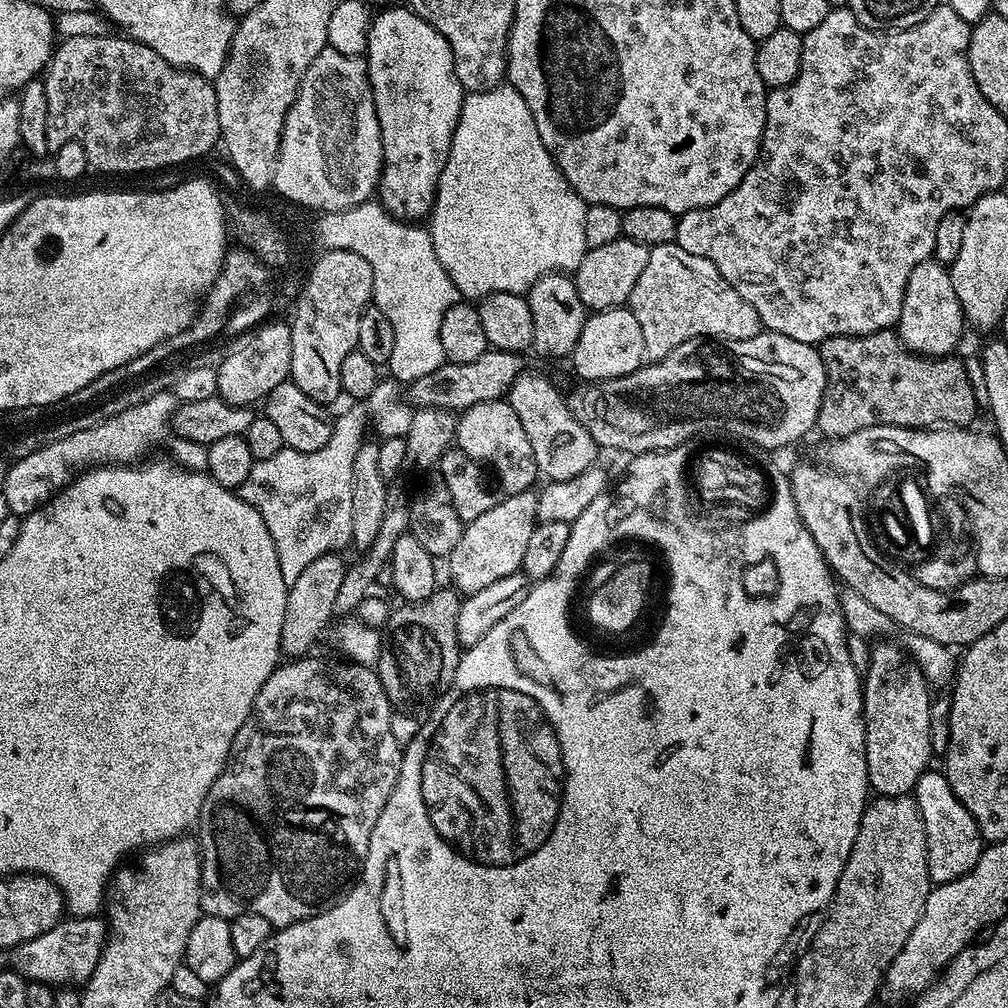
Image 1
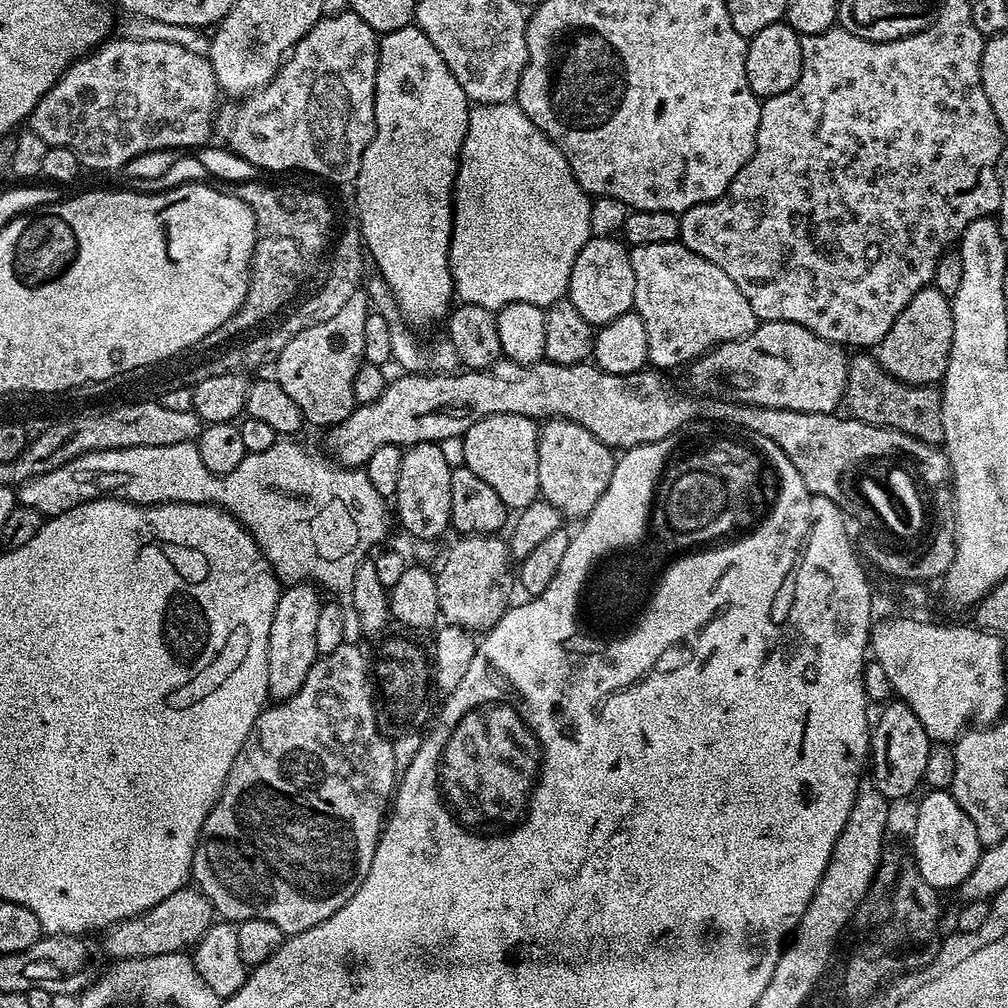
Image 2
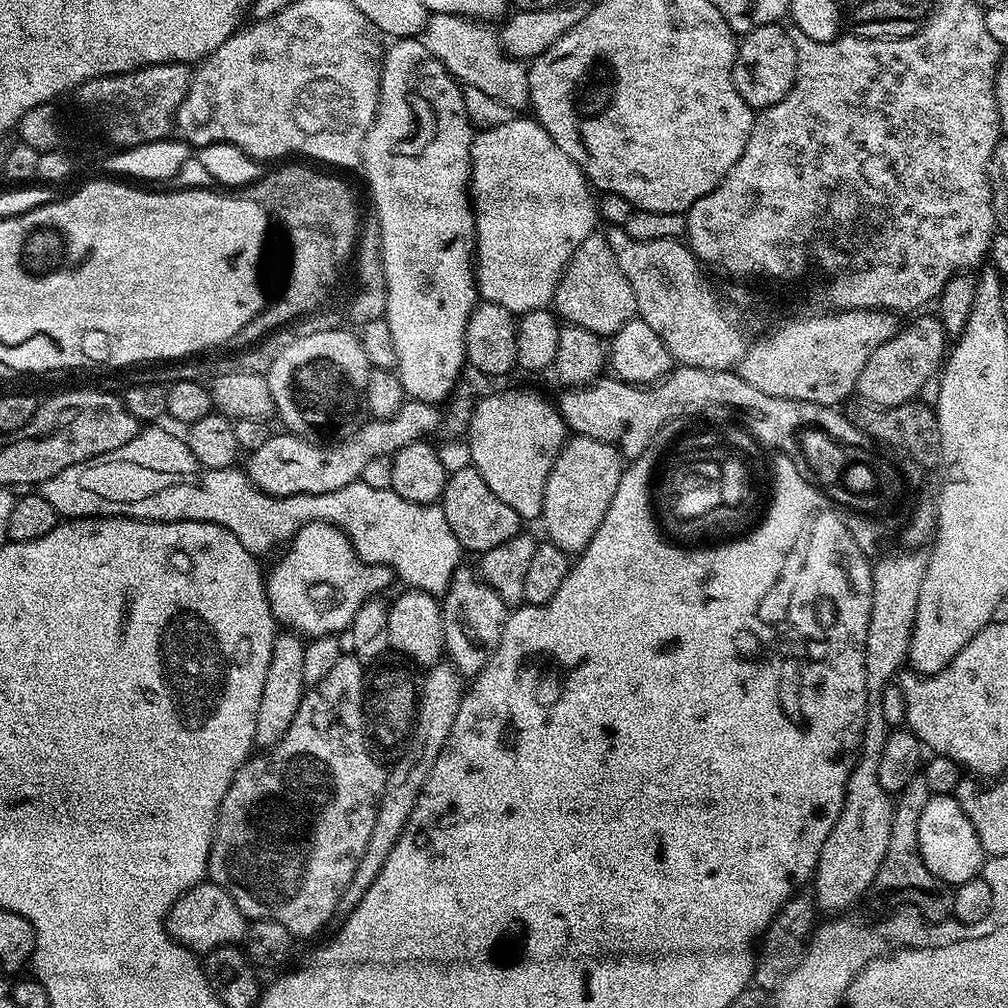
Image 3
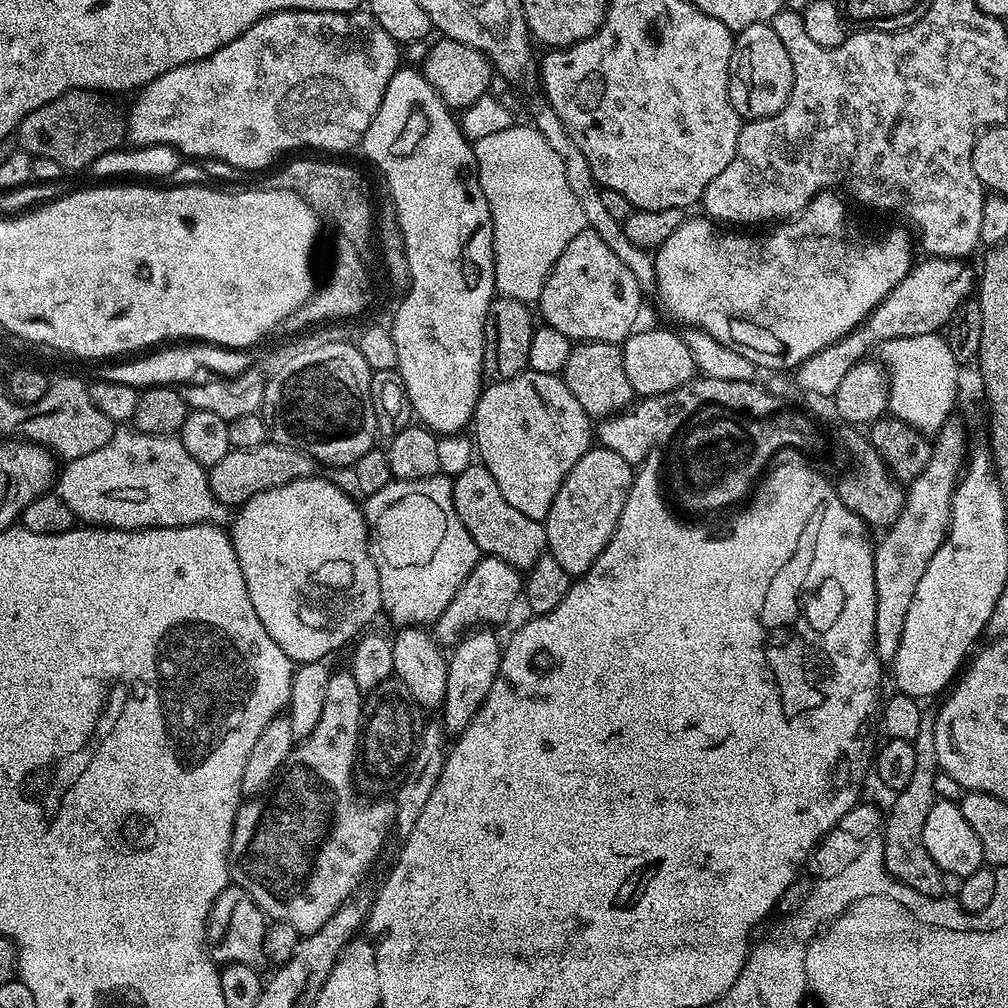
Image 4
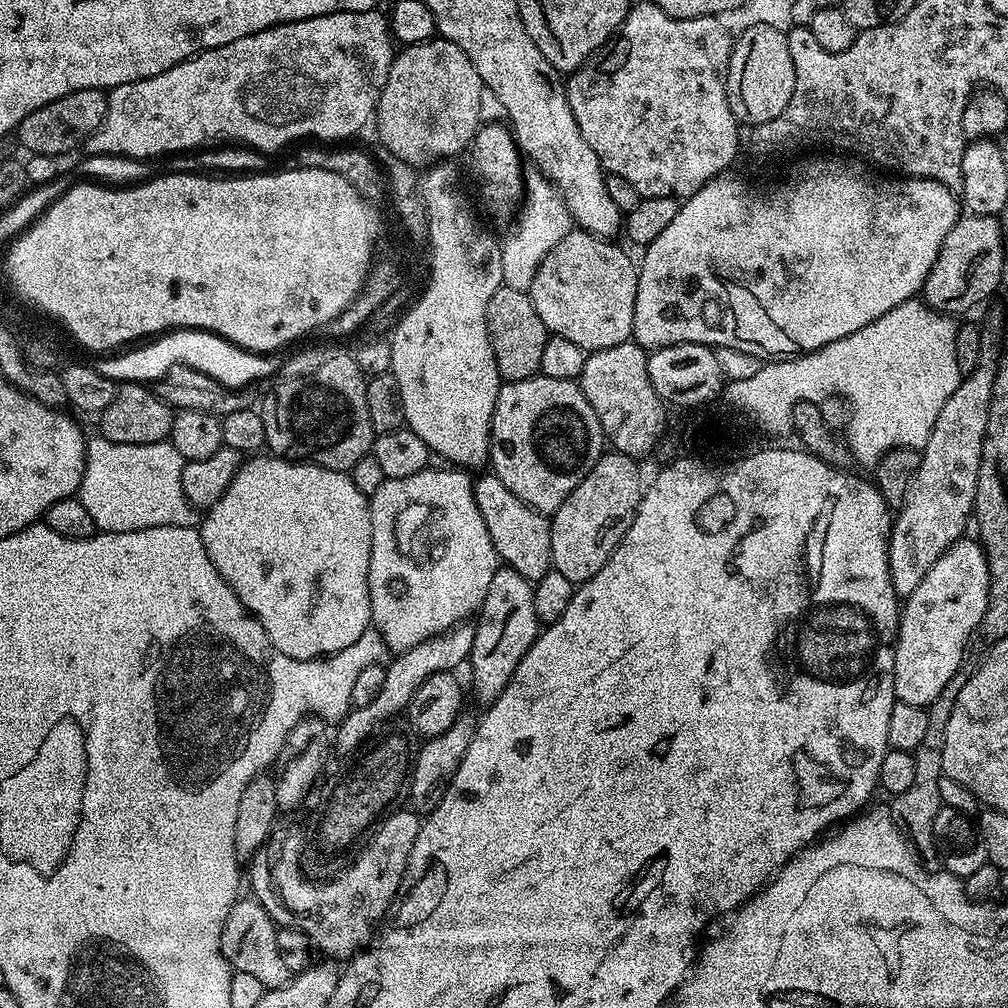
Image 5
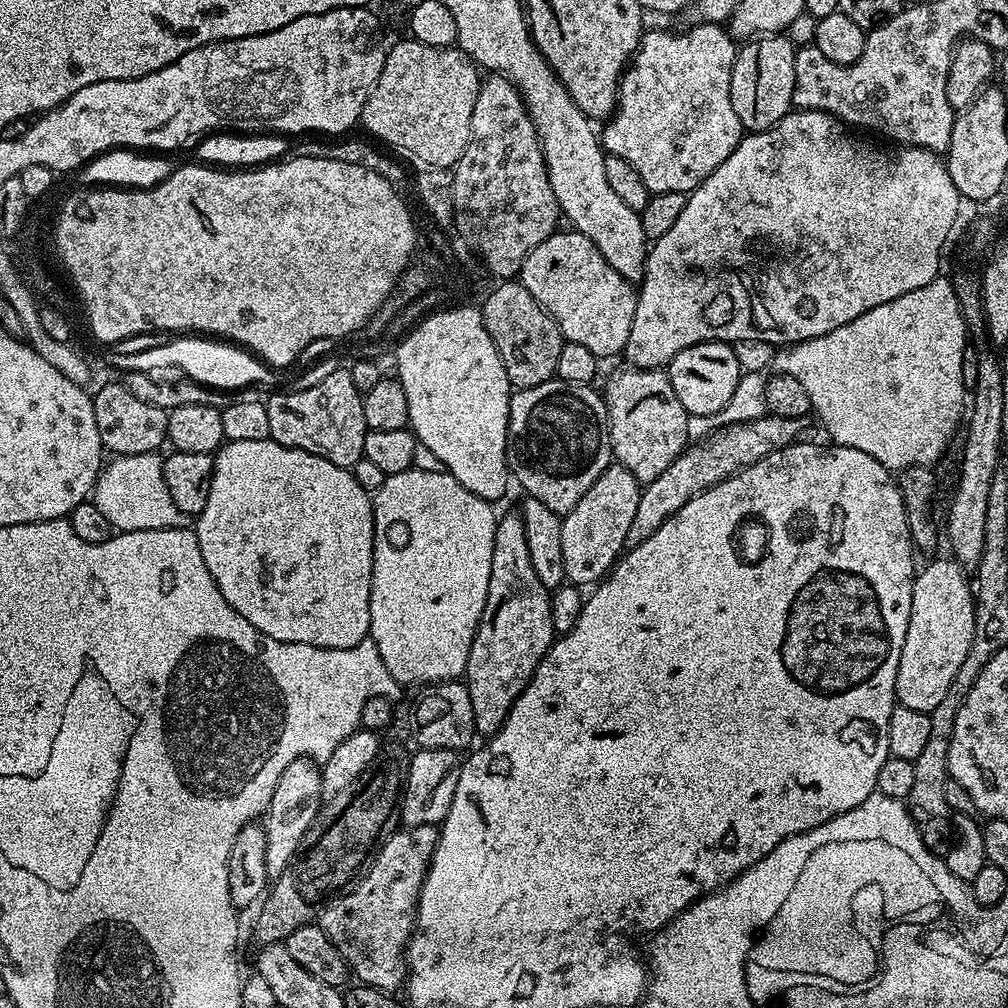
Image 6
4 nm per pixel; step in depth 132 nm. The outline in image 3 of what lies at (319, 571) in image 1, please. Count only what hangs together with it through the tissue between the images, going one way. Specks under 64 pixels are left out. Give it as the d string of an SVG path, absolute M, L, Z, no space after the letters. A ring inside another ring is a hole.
M291 630L281 631L272 644L266 682L262 682L262 702L258 702L258 718L254 722L254 744L257 749L273 748L286 734L286 730L290 730L294 714L298 714L298 706L306 691L302 674L305 645L305 641Z

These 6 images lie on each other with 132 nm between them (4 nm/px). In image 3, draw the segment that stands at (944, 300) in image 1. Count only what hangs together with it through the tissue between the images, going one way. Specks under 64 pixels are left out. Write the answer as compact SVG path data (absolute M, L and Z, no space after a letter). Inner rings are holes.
M935 315L919 316L915 317L917 320L913 324L908 324L905 328L903 325L894 334L894 338L882 342L882 346L878 346L878 350L874 350L874 354L870 354L870 358L866 358L866 366L862 366L862 374L858 374L855 391L855 395L863 403L874 404L877 408L889 408L890 406L898 406L899 404L915 401L919 397L916 395L920 392L920 383L931 374L932 368L939 369L941 367L942 361L946 356L944 328Z

